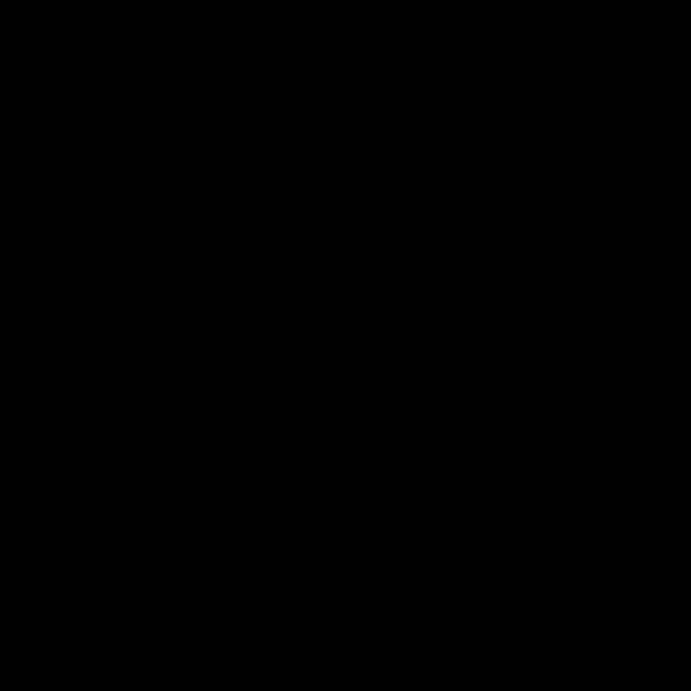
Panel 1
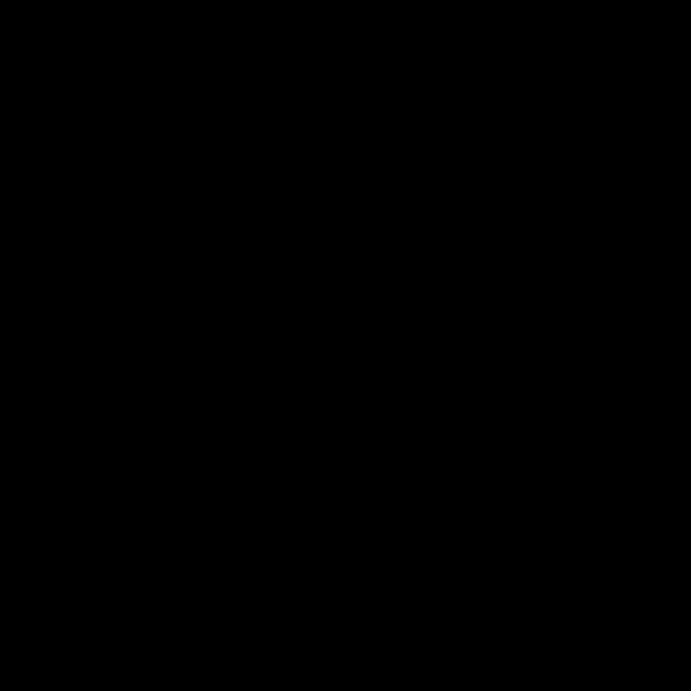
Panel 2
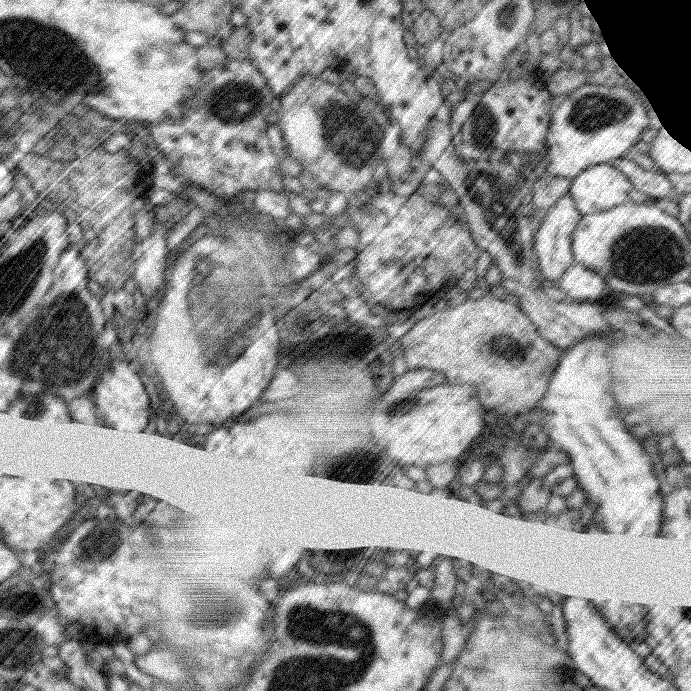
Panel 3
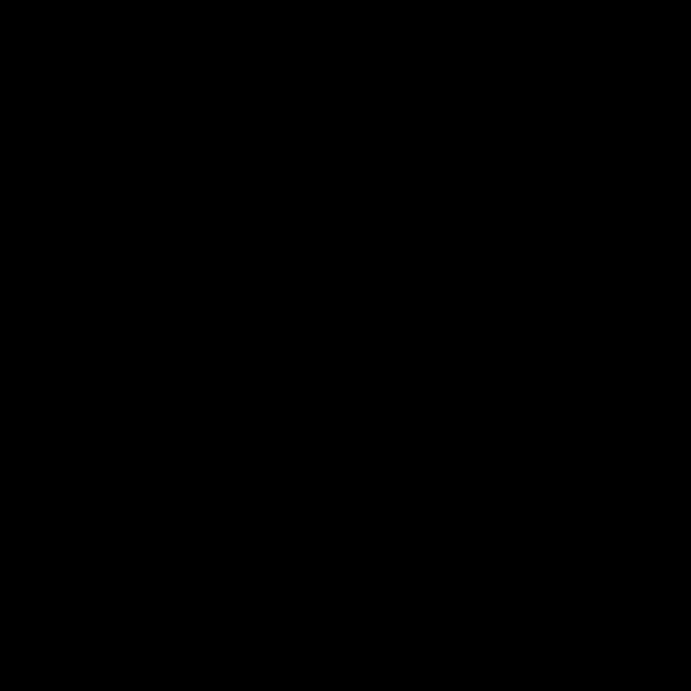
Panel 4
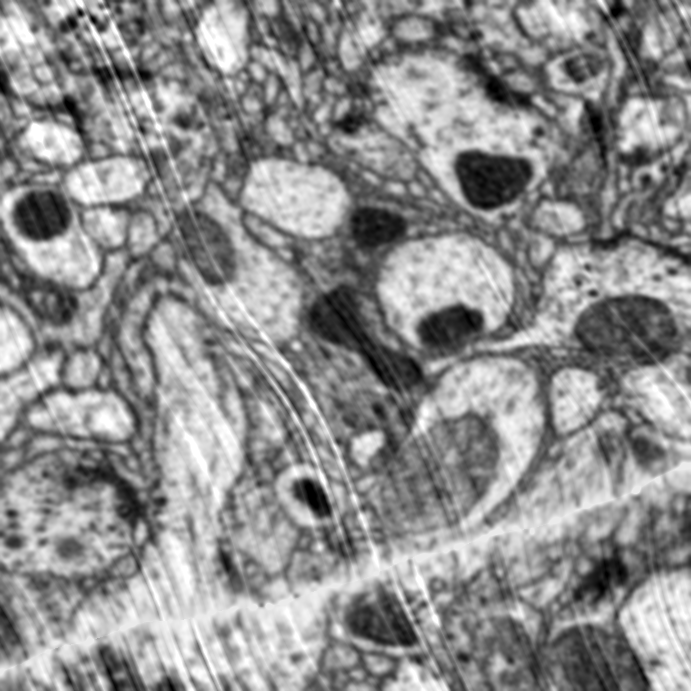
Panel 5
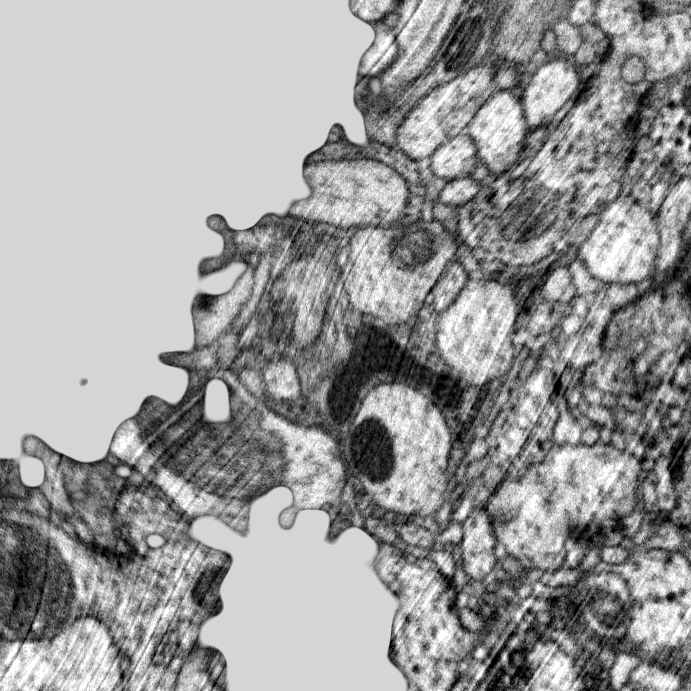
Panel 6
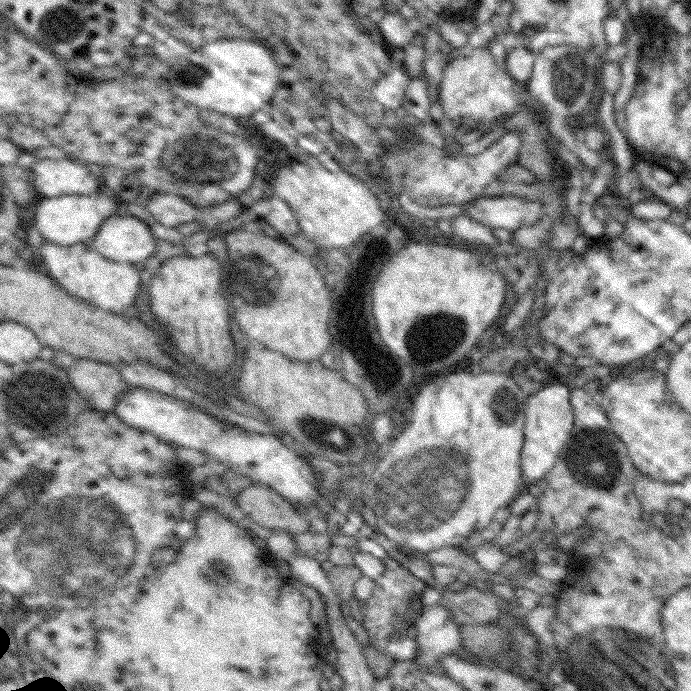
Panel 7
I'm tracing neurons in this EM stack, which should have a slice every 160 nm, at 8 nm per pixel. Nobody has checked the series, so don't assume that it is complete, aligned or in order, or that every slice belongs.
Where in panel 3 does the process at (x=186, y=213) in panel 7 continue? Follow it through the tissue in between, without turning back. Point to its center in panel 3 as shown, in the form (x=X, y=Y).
(x=553, y=246)

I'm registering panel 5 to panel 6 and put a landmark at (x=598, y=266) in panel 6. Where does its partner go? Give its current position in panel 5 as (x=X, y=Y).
(x=231, y=82)

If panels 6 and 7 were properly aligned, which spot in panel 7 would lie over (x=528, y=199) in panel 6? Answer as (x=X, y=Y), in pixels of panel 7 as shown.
(x=181, y=160)

